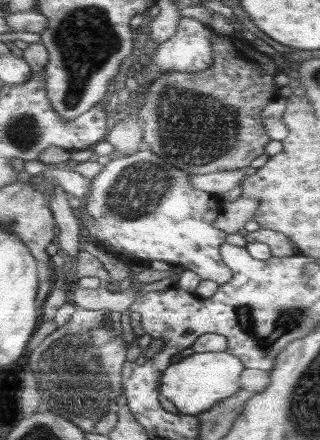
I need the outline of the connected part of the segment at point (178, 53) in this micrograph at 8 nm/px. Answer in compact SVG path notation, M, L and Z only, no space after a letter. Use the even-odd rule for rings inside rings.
M181 17L177 21L175 33L161 44L158 44L155 54L149 61L147 68L143 66L141 73L149 81L149 85L155 79L159 78L161 73L171 70L183 72L199 72L213 65L213 50L211 50L211 37L219 35L215 30L211 30L207 25L199 22L193 17Z

